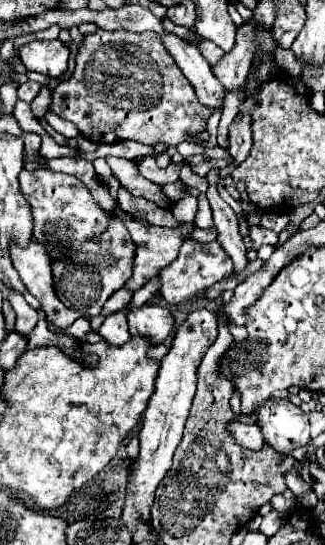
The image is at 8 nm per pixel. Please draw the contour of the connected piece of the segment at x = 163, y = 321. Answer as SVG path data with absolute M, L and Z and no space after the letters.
M145 303L139 309L129 311L129 333L133 337L145 337L153 347L161 345L175 331L175 317L169 309L157 303Z

